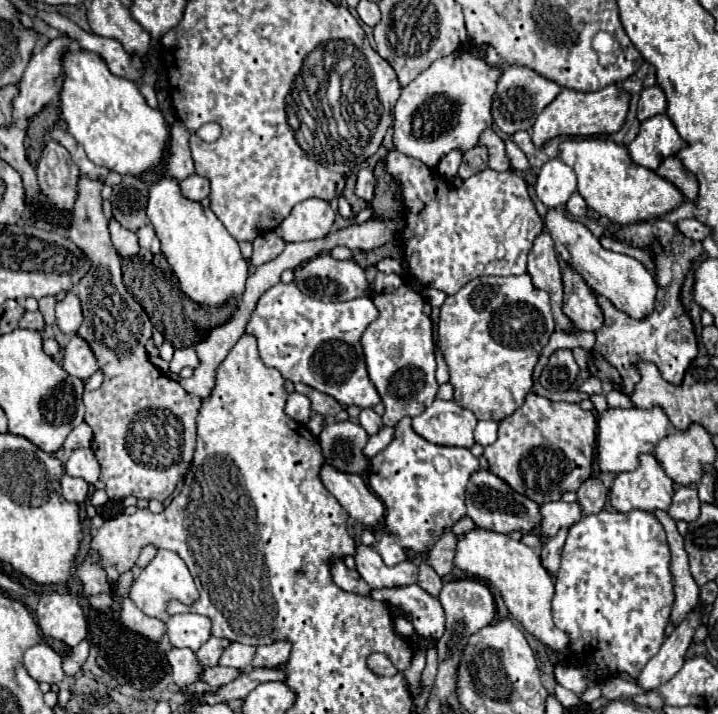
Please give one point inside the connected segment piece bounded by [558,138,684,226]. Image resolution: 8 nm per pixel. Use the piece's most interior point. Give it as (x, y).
(611, 184)

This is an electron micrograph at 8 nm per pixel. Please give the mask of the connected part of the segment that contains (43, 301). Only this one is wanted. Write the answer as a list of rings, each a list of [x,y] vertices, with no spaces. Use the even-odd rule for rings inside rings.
[[[46,296],[46,298],[40,298],[38,300],[38,304],[40,304],[40,312],[42,312],[42,316],[44,316],[44,320],[46,320],[46,324],[50,326],[50,324],[54,324],[54,306],[56,306],[56,298],[54,296]]]

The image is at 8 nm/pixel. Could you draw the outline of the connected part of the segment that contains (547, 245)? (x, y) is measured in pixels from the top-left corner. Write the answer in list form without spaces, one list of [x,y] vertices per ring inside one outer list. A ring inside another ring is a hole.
[[[540,234],[534,240],[534,246],[528,254],[528,274],[532,276],[536,288],[546,290],[550,294],[550,306],[552,306],[556,328],[566,334],[578,334],[574,324],[562,312],[562,296],[564,296],[562,270],[556,260],[552,238],[548,234]]]

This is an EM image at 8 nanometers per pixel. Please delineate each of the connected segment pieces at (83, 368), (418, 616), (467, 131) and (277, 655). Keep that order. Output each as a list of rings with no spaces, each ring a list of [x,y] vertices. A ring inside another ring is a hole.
[[[72,336],[72,340],[66,344],[62,368],[70,376],[76,376],[80,380],[88,380],[98,370],[90,346],[84,340],[80,340],[80,336]]]
[[[418,584],[378,588],[378,590],[370,590],[368,596],[408,612],[418,636],[428,640],[438,640],[444,634],[446,618],[442,604],[438,602],[438,598],[428,596],[428,592],[424,592]]]
[[[460,48],[452,52],[452,56],[432,62],[428,70],[402,88],[402,94],[394,106],[394,148],[406,156],[422,160],[428,168],[434,168],[440,158],[454,148],[460,148],[462,152],[474,148],[478,144],[480,132],[492,126],[490,104],[498,78],[500,70],[492,70],[484,60],[472,58],[466,48]],[[438,96],[444,96],[450,106],[450,110],[444,112],[448,120],[444,118],[438,128],[424,132],[422,114]]]
[[[274,642],[270,646],[258,646],[252,666],[256,668],[280,668],[290,656],[290,648],[284,642]]]

